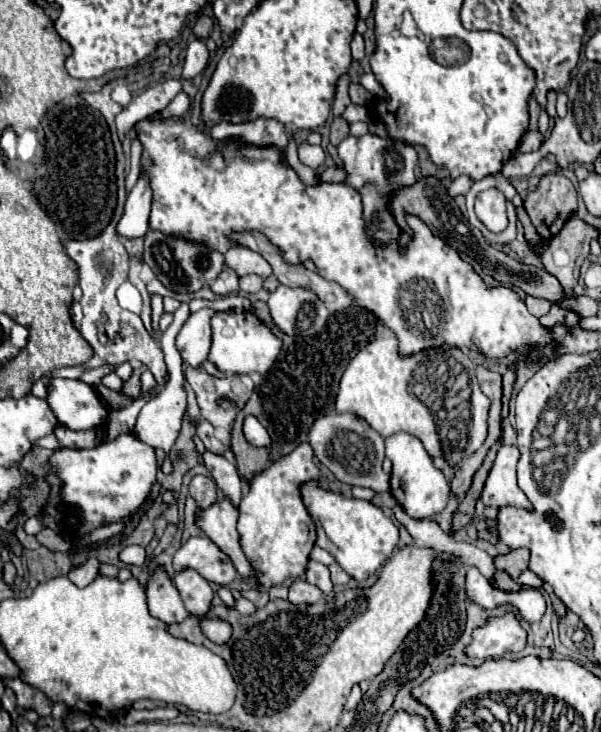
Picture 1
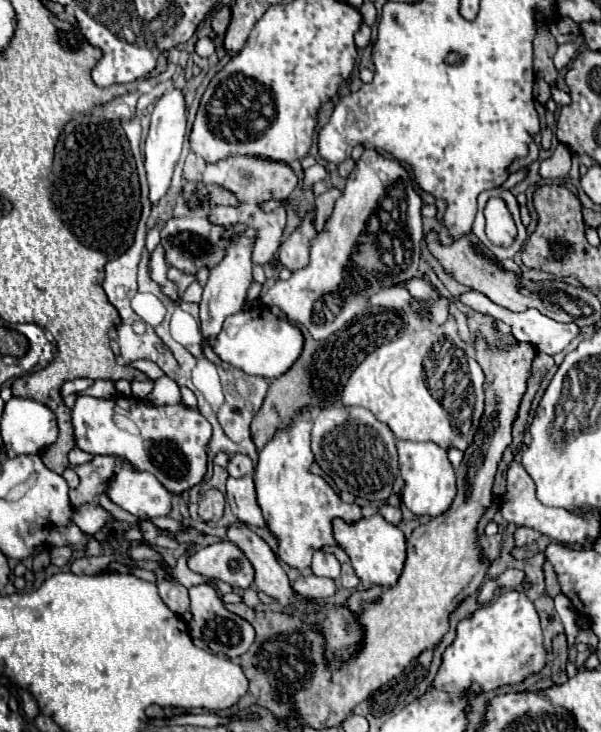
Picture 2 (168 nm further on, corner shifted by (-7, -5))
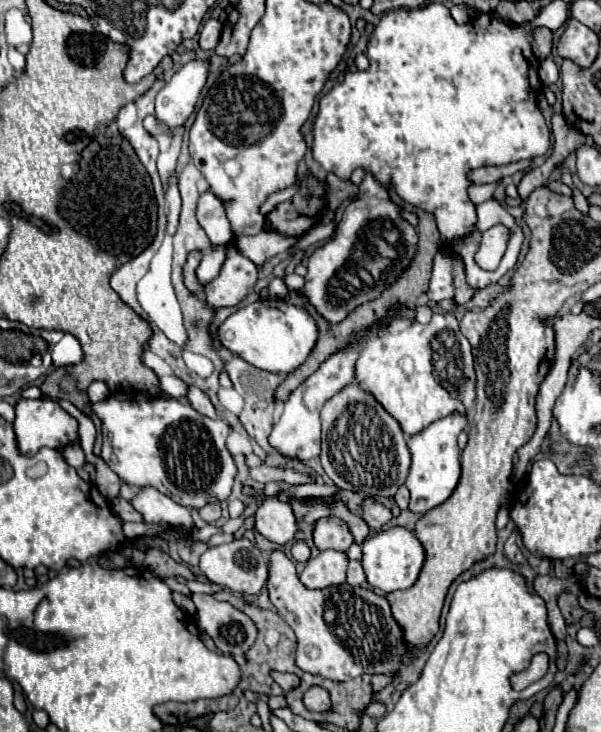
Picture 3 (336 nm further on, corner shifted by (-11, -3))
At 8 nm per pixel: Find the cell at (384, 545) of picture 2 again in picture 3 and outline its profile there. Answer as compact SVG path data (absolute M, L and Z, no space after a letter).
M390 527L386 531L380 531L372 539L366 539L362 545L362 553L364 553L362 565L364 565L366 579L374 589L382 593L392 593L396 589L412 587L426 559L422 543L406 527Z

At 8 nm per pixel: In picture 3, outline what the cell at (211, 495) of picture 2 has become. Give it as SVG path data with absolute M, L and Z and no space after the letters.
M208 503L206 507L200 509L200 517L206 523L216 523L220 519L220 503Z

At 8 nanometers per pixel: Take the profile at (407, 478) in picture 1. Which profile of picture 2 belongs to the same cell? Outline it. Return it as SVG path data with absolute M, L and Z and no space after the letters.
M396 441L398 461L400 461L400 475L404 479L402 489L402 503L418 517L438 517L446 513L456 495L456 475L446 457L446 451L438 445L428 443L414 443L414 441Z

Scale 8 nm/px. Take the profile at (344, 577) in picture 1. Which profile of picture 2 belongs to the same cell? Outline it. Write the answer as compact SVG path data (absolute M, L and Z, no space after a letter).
M348 563L342 565L342 577L340 577L340 583L342 583L342 587L346 587L346 589L354 589L354 587L358 587L360 579L356 577L352 565L348 565Z

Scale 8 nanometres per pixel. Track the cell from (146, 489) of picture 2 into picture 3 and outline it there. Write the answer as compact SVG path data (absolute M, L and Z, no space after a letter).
M142 487L138 491L140 493L130 501L130 505L144 517L146 523L156 521L172 529L194 529L192 515L186 507L174 503L168 495L162 495L152 487Z

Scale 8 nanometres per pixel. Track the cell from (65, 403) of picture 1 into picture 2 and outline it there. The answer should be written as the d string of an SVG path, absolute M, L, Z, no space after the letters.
M78 395L72 409L76 447L92 455L116 455L128 459L136 469L150 471L170 491L182 493L200 483L206 473L206 445L212 433L210 423L182 403L156 407L134 397L96 399Z

